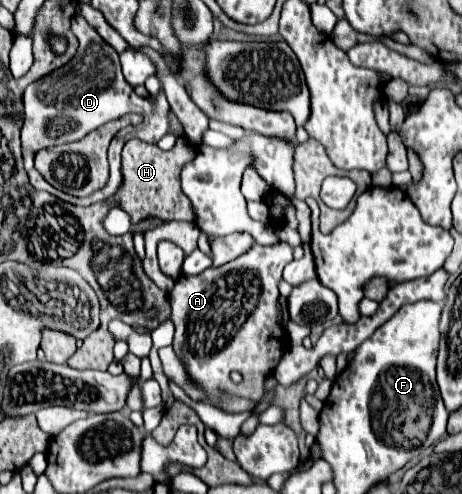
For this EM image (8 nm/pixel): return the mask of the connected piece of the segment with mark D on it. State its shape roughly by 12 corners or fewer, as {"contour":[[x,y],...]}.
{"contour":[[82,16],[62,68],[24,92],[26,170],[144,98],[118,52]]}

